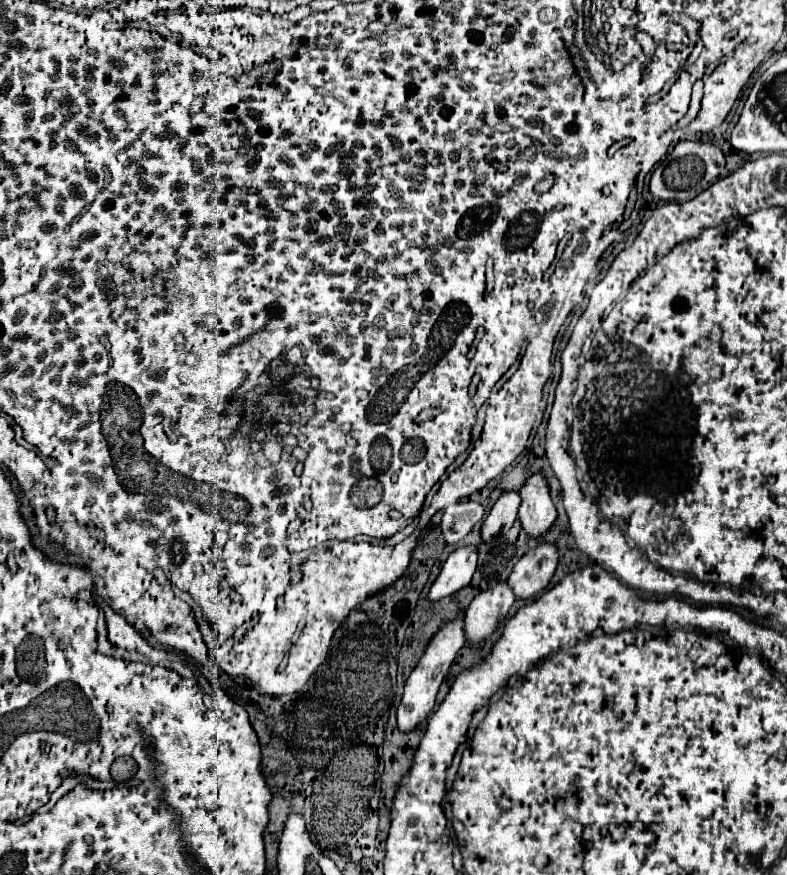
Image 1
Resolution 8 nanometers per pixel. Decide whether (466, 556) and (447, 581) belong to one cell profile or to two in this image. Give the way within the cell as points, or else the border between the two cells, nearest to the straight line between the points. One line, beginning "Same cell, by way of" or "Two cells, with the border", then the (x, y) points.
Same cell, by way of (457, 571)

